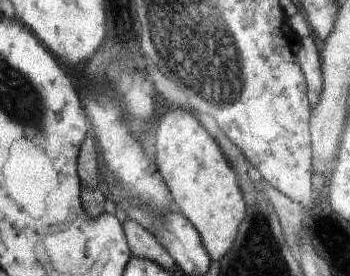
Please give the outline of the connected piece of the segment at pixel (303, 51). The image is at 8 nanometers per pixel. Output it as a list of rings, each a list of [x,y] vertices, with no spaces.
[[[310,36],[299,38],[299,41],[300,49],[297,56],[308,87],[309,110],[312,111],[322,93],[321,55]]]

